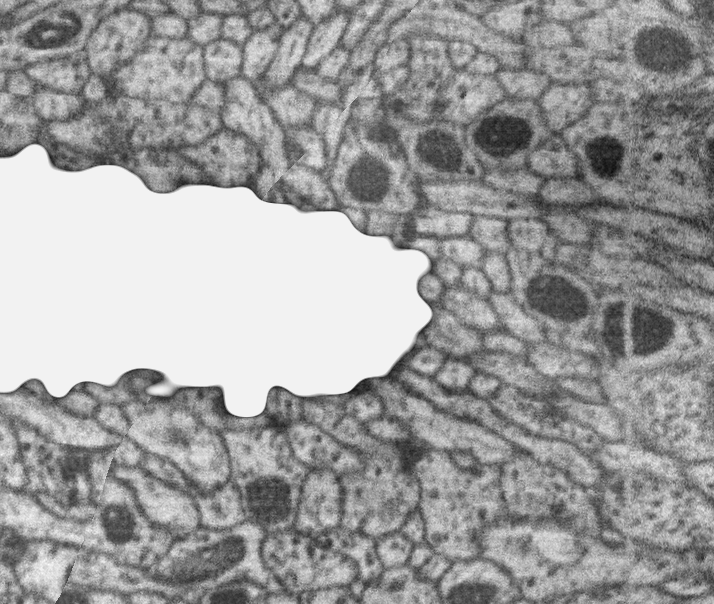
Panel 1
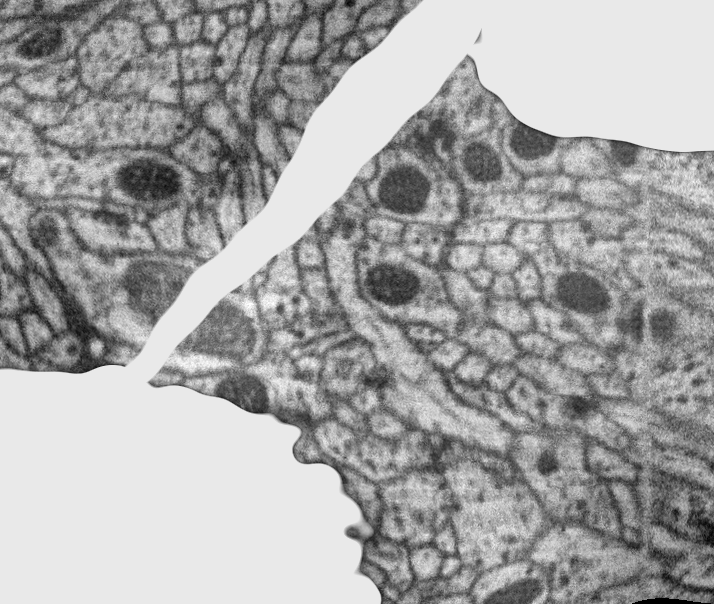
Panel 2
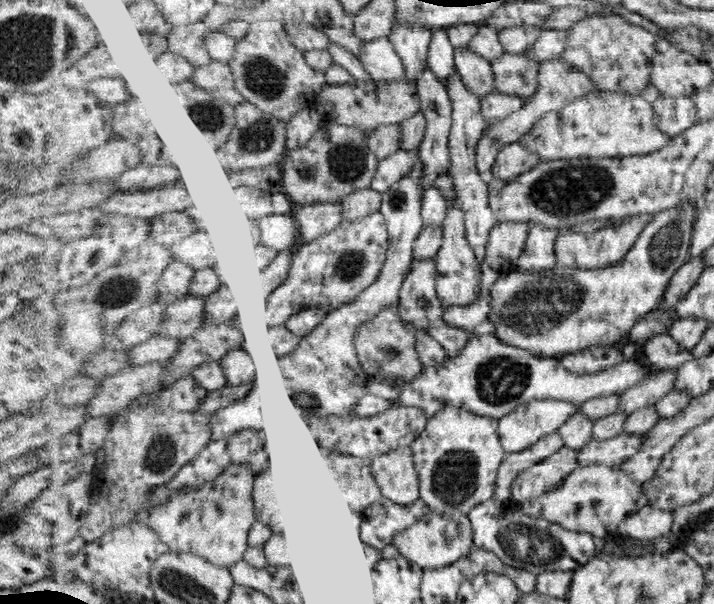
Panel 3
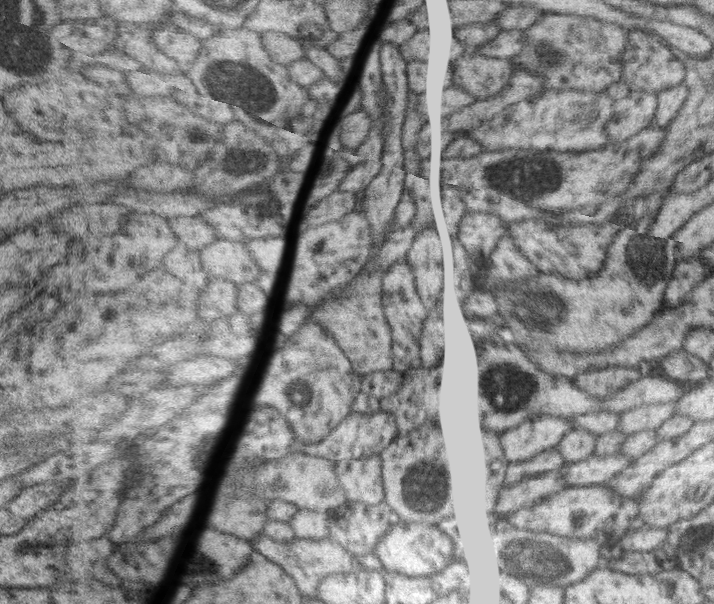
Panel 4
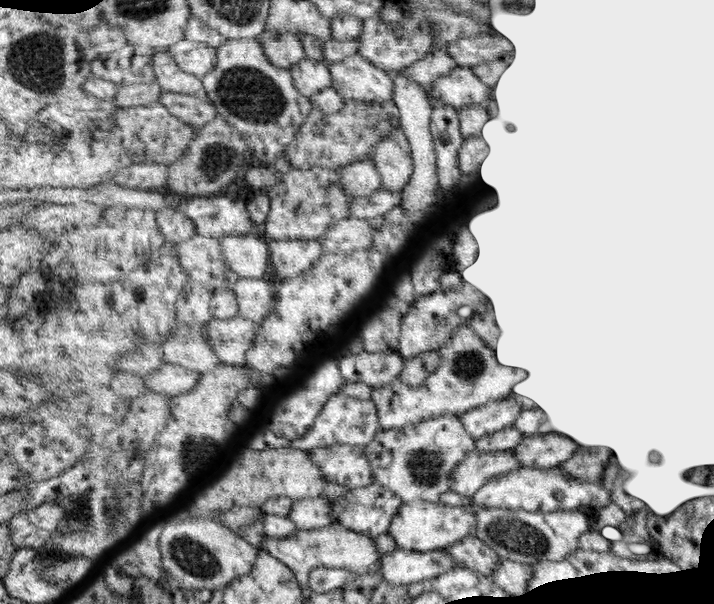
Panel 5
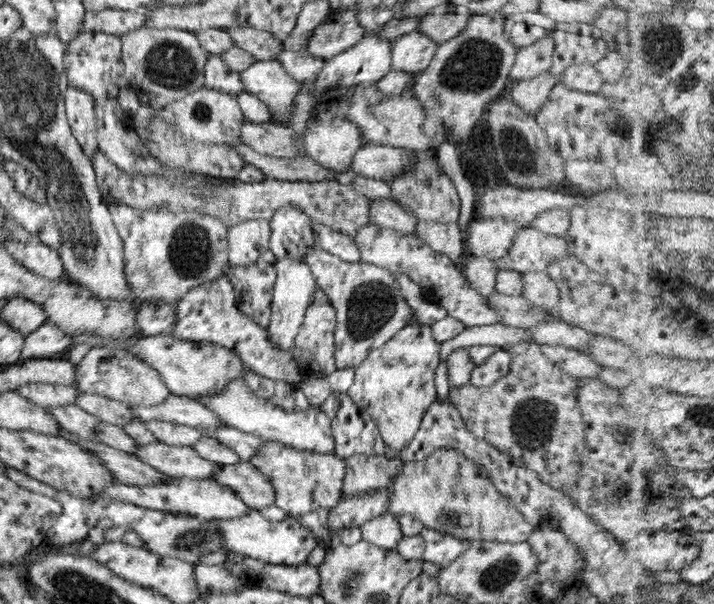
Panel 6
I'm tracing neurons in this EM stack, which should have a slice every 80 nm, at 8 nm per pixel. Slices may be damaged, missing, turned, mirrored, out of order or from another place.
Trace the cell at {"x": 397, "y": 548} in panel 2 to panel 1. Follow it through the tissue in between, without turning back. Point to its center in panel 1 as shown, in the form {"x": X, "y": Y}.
{"x": 358, "y": 548}

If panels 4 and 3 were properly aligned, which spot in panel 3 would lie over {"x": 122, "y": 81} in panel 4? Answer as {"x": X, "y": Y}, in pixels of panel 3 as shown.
{"x": 111, "y": 87}

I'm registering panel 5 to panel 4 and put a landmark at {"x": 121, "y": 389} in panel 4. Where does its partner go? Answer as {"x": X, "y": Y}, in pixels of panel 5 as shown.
{"x": 127, "y": 389}

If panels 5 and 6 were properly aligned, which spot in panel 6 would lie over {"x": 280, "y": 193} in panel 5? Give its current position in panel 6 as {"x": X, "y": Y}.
{"x": 443, "y": 172}

